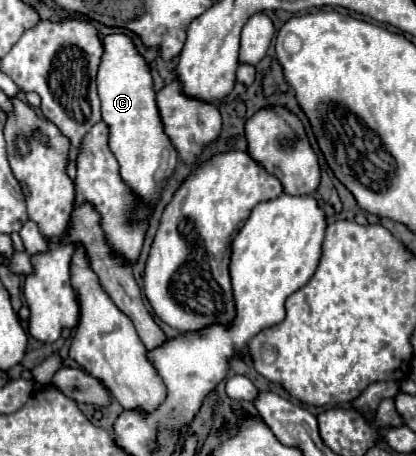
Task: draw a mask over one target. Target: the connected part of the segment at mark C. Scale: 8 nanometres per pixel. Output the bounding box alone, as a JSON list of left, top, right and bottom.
[98,33,178,203]

